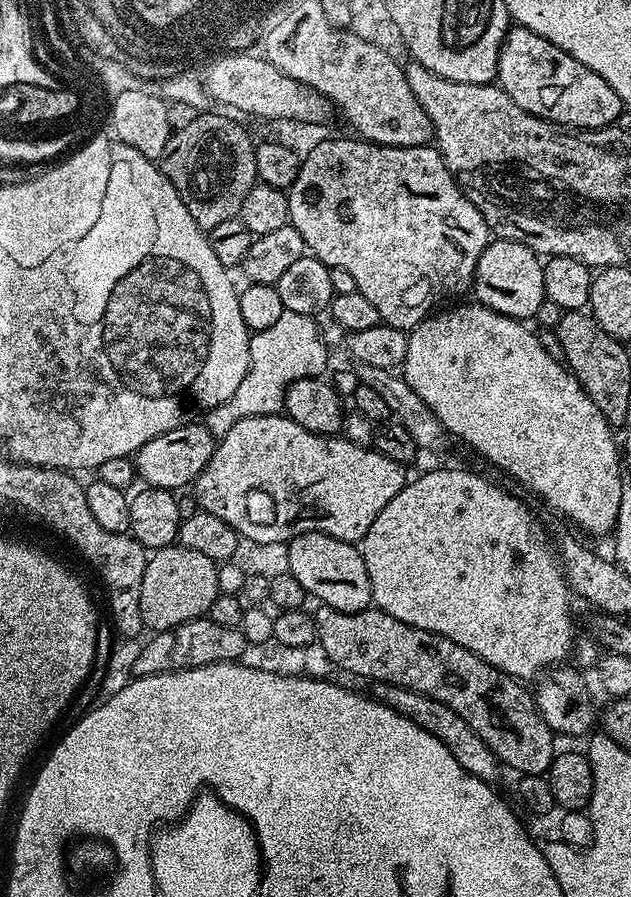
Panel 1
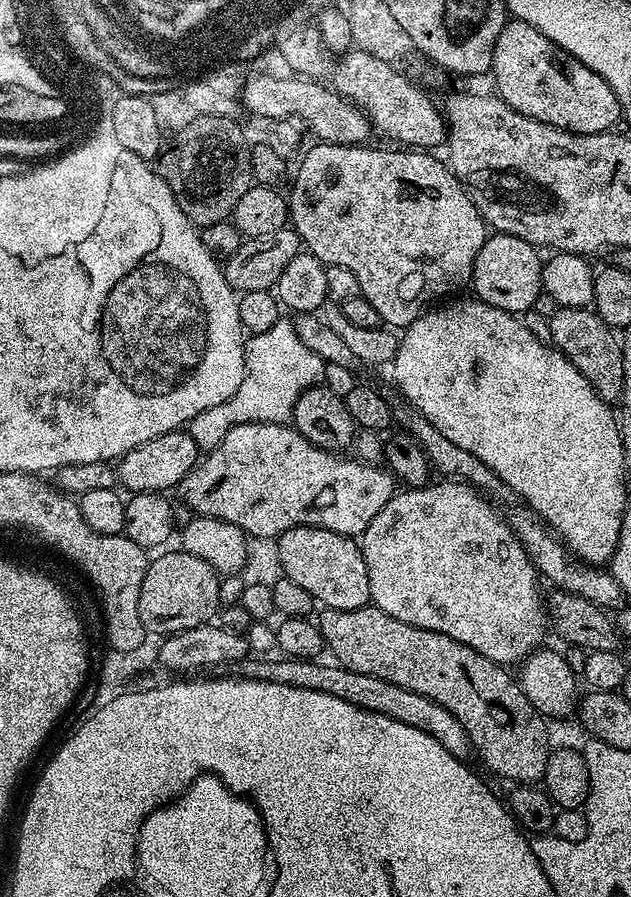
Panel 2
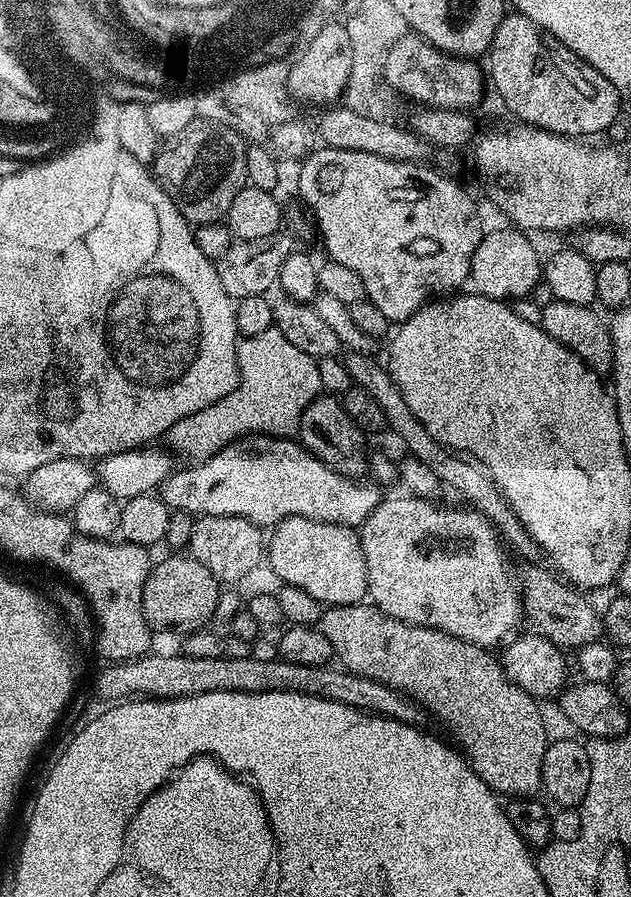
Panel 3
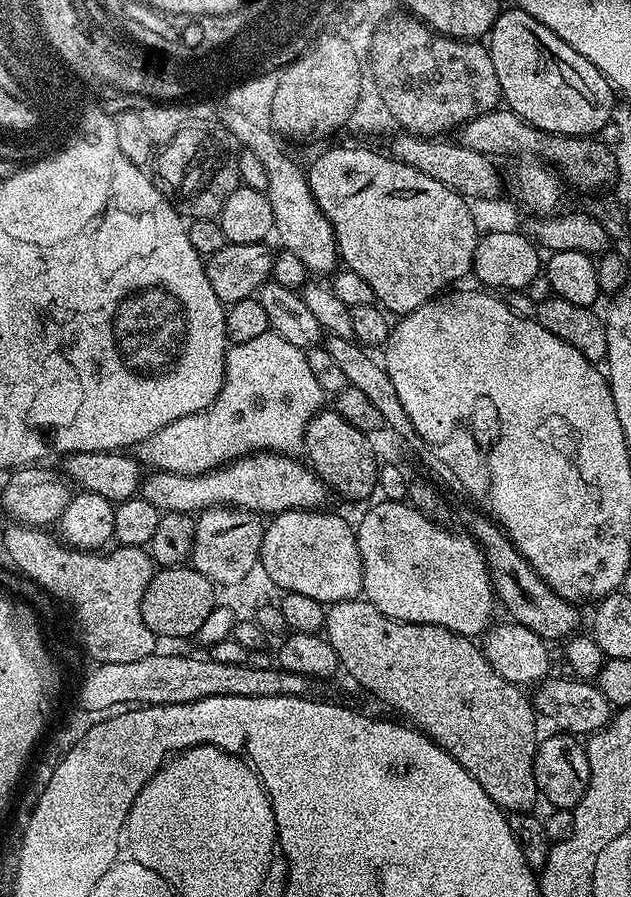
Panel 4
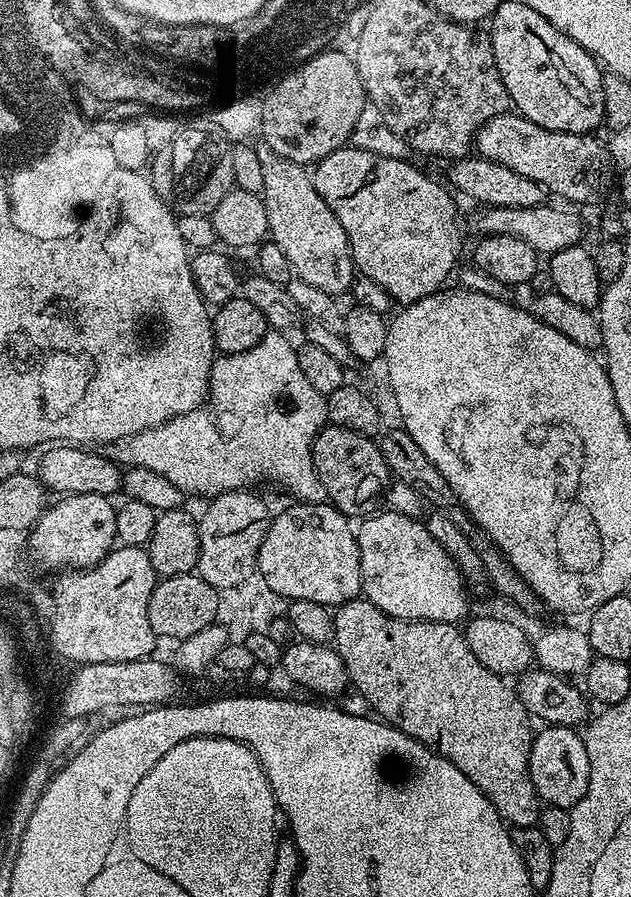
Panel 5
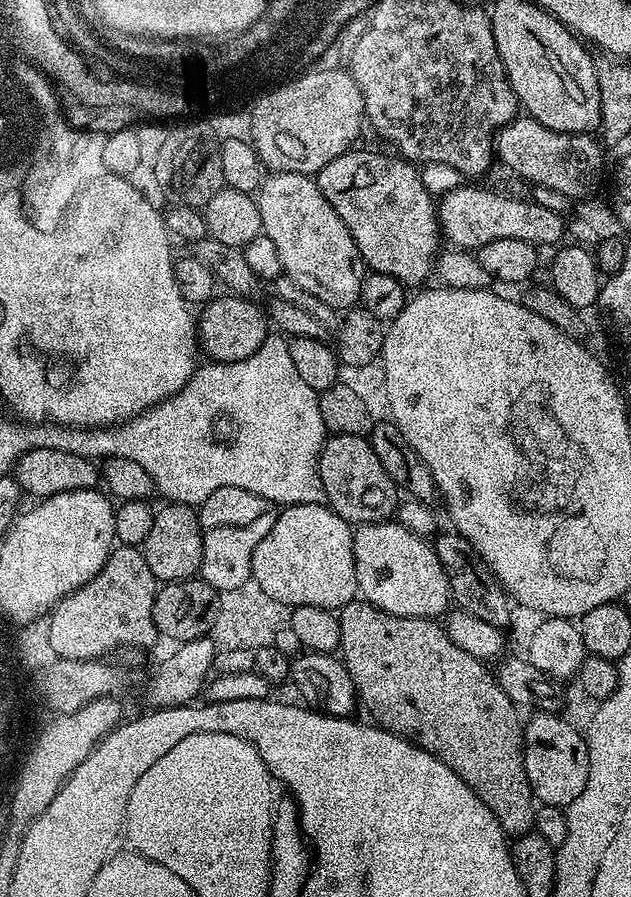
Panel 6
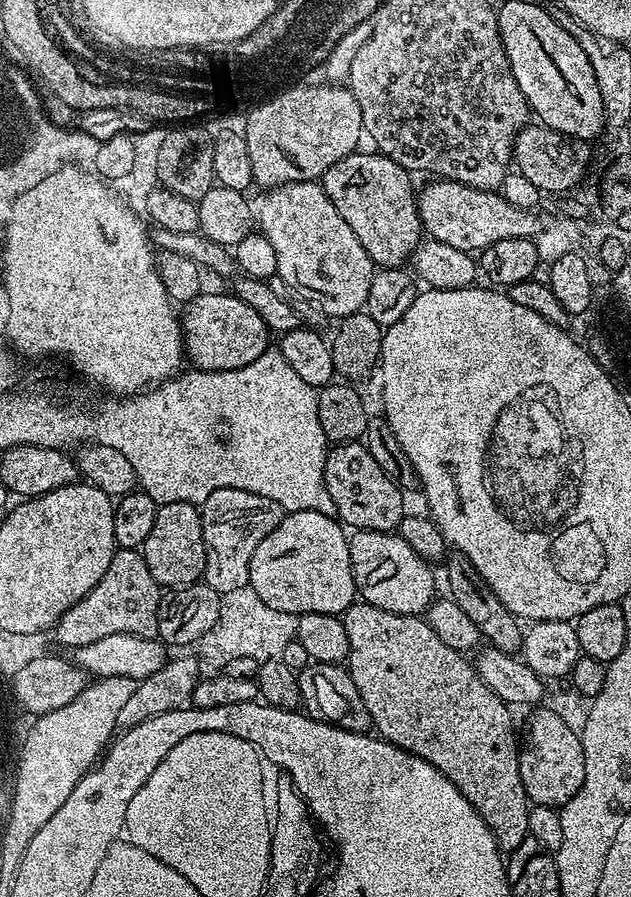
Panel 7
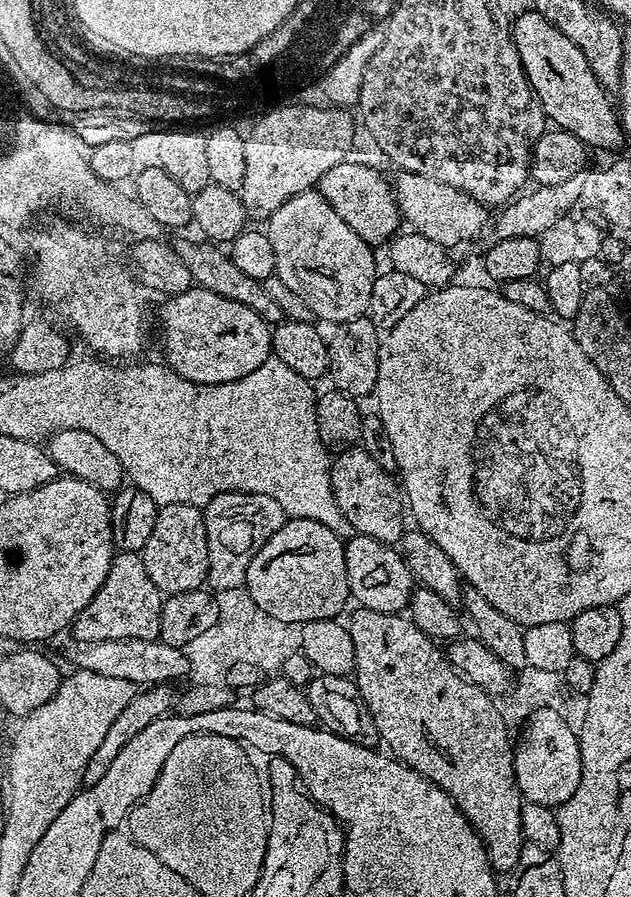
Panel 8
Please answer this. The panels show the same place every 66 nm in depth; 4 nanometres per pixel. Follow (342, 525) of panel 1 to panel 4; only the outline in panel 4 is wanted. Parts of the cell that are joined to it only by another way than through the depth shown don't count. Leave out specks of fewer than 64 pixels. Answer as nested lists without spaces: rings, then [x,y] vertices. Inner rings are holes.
[[[254,452],[197,476],[156,470],[148,474],[152,476],[143,477],[138,496],[150,502],[150,506],[154,506],[161,514],[199,514],[205,508],[221,506],[244,508],[257,514],[275,514],[299,508],[319,509],[323,505],[320,503],[330,496],[329,489],[307,463],[299,464],[298,461],[296,456],[282,456],[278,452]]]

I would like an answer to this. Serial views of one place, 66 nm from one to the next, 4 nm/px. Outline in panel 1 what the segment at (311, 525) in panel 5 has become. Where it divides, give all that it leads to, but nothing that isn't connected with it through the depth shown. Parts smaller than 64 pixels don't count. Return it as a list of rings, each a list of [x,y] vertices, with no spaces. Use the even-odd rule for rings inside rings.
[[[307,532],[301,536],[296,536],[293,540],[289,540],[287,545],[288,570],[294,578],[298,578],[298,582],[302,582],[304,591],[309,597],[317,596],[321,605],[343,612],[361,612],[362,609],[372,604],[370,574],[366,574],[366,562],[355,543],[339,540],[330,534]]]

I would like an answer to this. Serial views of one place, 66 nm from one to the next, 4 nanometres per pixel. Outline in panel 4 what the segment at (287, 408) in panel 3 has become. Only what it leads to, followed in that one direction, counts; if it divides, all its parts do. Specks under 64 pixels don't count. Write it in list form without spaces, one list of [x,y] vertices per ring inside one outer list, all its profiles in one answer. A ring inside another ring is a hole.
[[[269,330],[258,334],[258,338],[250,338],[250,342],[229,347],[224,356],[224,385],[210,407],[198,414],[186,414],[186,418],[178,418],[178,422],[170,422],[170,426],[162,426],[158,434],[150,434],[150,438],[136,445],[134,455],[141,465],[148,467],[149,464],[149,469],[187,476],[209,472],[254,452],[296,456],[304,447],[306,426],[310,418],[325,407],[324,400],[326,393],[314,379],[307,351]]]

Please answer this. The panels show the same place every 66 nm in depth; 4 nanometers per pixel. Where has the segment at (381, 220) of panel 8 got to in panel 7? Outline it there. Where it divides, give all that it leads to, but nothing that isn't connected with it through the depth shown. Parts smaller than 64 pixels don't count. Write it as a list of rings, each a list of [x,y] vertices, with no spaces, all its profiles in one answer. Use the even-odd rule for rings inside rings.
[[[357,150],[351,152],[346,158],[342,158],[330,170],[326,170],[322,177],[322,183],[330,202],[346,218],[346,226],[354,230],[358,242],[366,246],[373,265],[382,268],[401,267],[411,257],[422,240],[422,225],[420,222],[420,211],[416,205],[417,189],[412,189],[413,177],[398,162],[394,162],[388,156],[380,155],[379,151],[364,152]]]

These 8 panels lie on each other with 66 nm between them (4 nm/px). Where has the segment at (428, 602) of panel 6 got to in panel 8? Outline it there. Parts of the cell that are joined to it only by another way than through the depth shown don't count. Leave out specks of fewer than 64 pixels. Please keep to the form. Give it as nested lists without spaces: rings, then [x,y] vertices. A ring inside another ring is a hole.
[[[353,534],[347,537],[344,553],[346,554],[348,591],[351,599],[359,607],[379,612],[398,613],[403,613],[409,607],[414,591],[412,571],[408,568],[407,560],[393,545]]]

